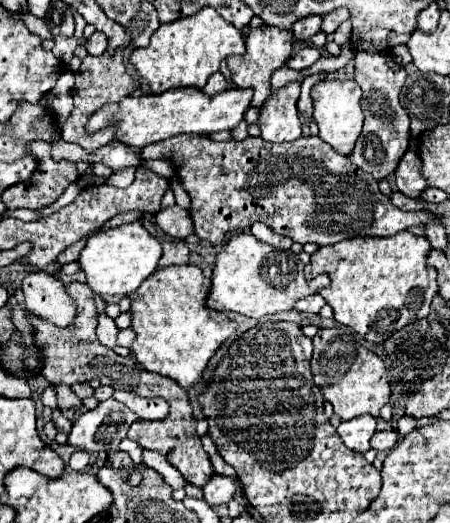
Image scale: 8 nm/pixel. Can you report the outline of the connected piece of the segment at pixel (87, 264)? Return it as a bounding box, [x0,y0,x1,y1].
[78,222,162,296]

